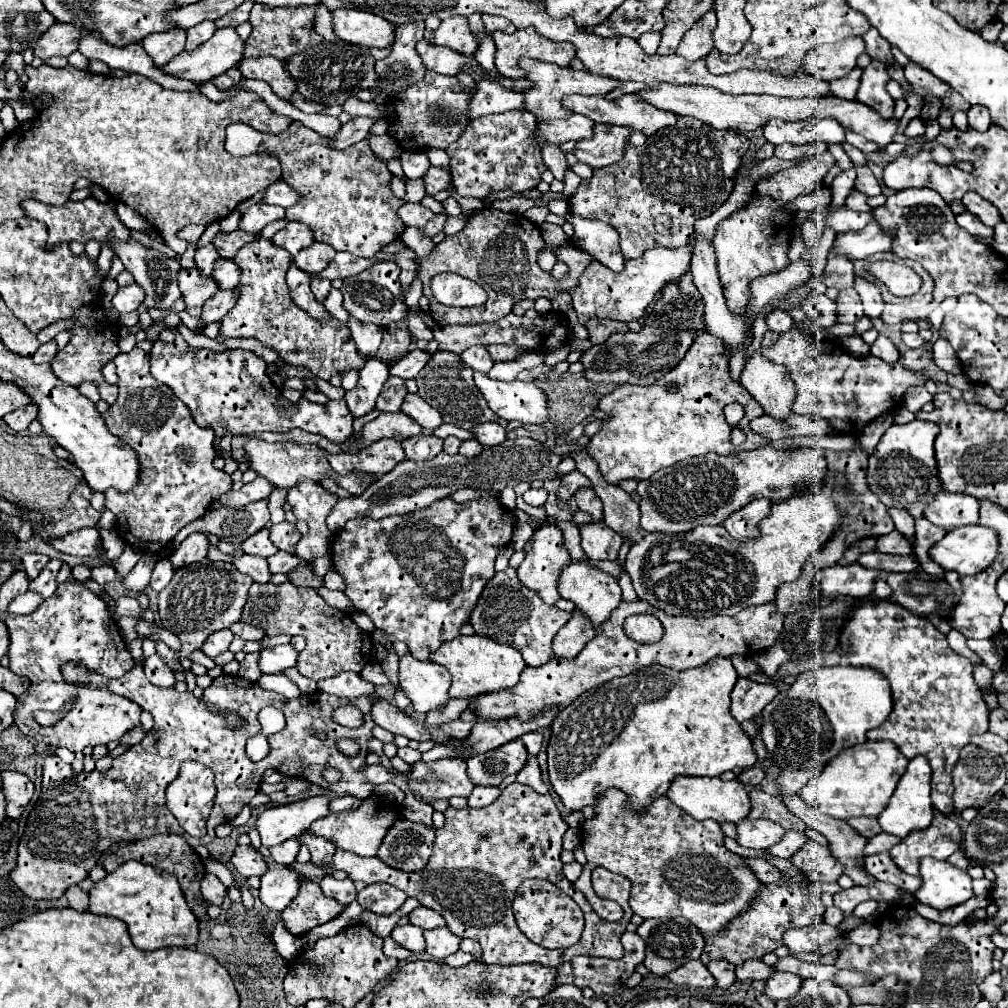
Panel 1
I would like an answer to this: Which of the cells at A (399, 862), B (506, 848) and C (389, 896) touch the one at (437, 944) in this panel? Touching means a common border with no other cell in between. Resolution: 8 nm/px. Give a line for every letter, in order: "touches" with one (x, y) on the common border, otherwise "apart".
A: apart
B: touches (453, 933)
C: apart

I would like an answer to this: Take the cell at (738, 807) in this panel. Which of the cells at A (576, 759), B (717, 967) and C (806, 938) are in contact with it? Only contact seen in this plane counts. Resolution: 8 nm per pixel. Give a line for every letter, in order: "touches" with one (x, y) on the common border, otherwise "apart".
A: touches (691, 776)
B: apart
C: apart

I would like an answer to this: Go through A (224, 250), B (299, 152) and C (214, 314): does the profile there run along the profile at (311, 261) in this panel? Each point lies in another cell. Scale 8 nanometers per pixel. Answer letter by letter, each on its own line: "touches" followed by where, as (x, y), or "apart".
A: apart
B: touches (326, 243)
C: apart

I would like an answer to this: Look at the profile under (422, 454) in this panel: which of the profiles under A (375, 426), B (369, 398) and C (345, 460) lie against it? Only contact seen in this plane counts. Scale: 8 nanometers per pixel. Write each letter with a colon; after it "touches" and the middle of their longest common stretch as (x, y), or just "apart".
A: touches (411, 436)
B: apart
C: touches (403, 449)

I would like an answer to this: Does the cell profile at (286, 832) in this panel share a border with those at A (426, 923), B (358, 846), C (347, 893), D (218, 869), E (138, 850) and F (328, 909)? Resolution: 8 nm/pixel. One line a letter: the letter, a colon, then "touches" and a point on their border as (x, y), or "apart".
A: apart
B: touches (317, 819)
C: apart
D: apart
E: apart
F: apart

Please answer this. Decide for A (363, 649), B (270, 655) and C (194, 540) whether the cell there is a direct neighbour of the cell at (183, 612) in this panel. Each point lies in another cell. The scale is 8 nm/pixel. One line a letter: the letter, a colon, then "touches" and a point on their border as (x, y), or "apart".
A: touches (245, 601)
B: apart
C: touches (190, 564)

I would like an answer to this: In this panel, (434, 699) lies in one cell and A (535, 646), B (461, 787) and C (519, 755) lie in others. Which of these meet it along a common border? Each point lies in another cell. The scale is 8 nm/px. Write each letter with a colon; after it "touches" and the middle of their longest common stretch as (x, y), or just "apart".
A: apart
B: apart
C: apart

